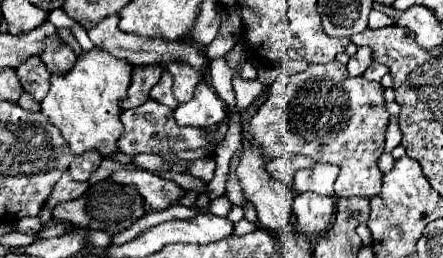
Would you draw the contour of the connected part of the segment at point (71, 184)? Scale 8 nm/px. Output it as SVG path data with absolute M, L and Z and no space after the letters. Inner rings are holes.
M64 173L60 177L60 181L54 185L54 191L50 195L50 199L46 201L46 207L42 209L40 213L40 219L42 223L48 223L52 217L50 217L50 209L60 203L60 201L70 201L70 199L78 199L84 191L88 189L88 183L78 183L70 177L70 173Z

